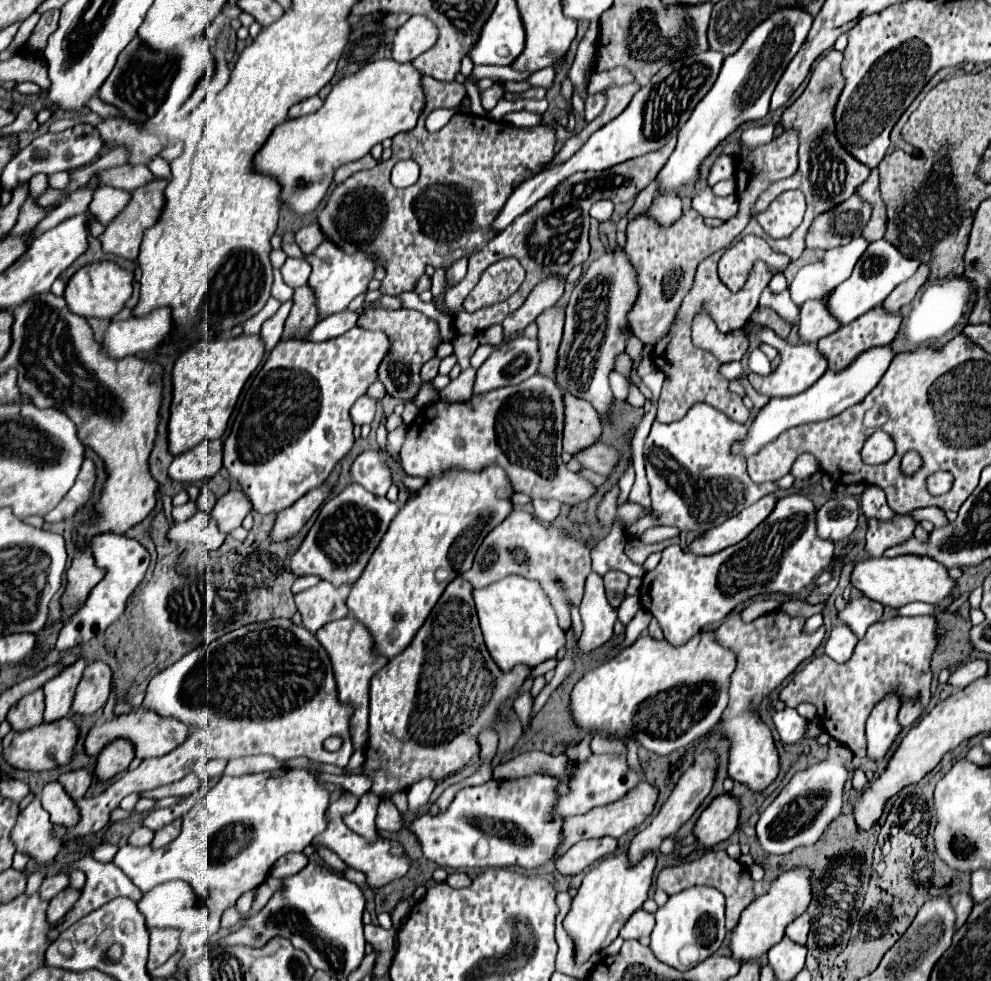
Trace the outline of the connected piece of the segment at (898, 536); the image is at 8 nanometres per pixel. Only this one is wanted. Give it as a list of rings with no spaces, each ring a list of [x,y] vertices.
[[[893,516],[891,520],[879,522],[877,518],[867,518],[867,544],[865,550],[869,556],[883,556],[889,546],[901,544],[913,536],[915,520],[913,516]]]

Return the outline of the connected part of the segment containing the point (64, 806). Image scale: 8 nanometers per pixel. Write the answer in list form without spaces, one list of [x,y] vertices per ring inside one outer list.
[[[51,782],[41,792],[41,806],[49,812],[49,820],[63,828],[73,828],[79,820],[77,804],[65,794],[63,786],[59,782]]]

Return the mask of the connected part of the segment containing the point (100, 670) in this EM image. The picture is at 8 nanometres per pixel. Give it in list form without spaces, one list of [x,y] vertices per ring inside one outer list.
[[[99,660],[87,664],[73,696],[71,714],[79,716],[95,714],[107,702],[109,688],[111,688],[111,668]]]

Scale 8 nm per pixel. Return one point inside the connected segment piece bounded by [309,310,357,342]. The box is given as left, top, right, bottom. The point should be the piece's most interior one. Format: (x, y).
(334, 326)

